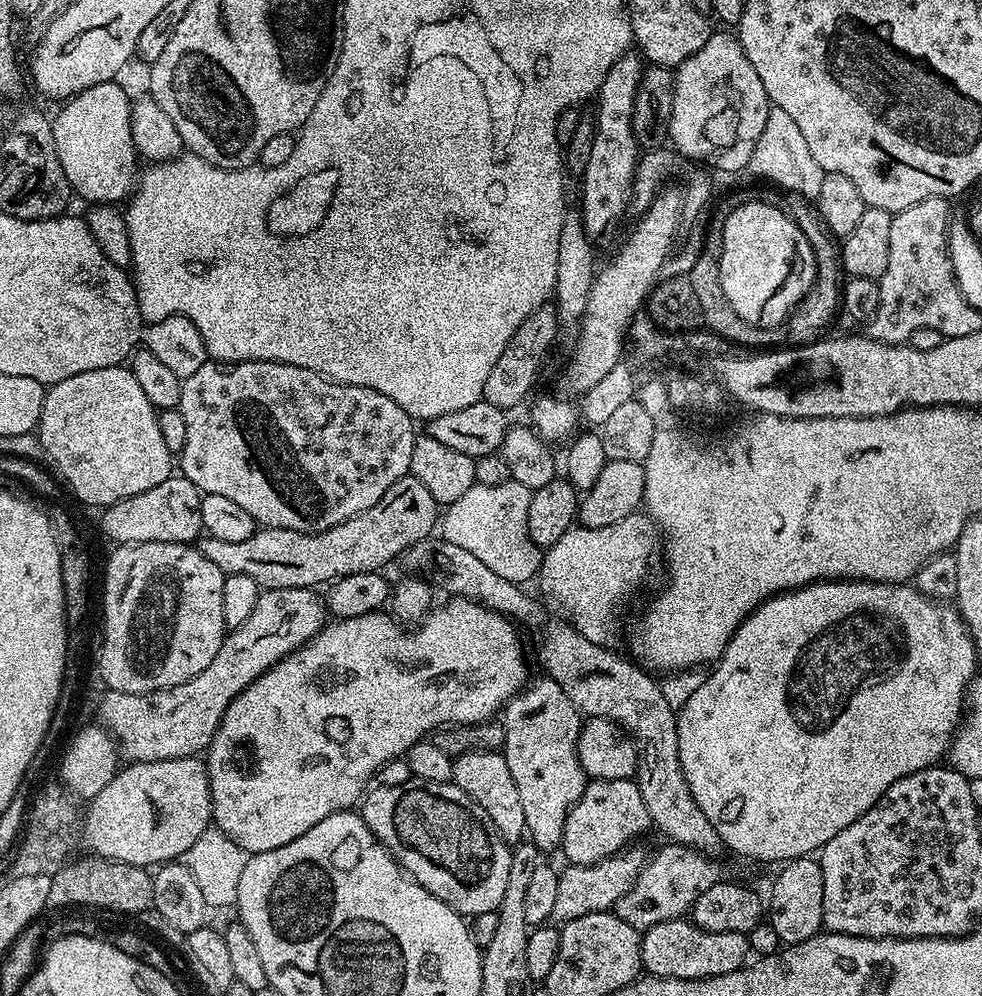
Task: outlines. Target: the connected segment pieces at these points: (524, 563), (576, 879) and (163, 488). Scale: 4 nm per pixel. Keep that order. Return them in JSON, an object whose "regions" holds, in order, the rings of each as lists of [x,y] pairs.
{"regions":[[[[509,478],[498,485],[472,484],[470,490],[445,509],[441,537],[479,558],[494,574],[511,584],[526,584],[540,571],[543,551],[530,538],[529,510],[533,489]]],[[[629,846],[622,852],[615,852],[600,864],[573,864],[560,872],[558,899],[554,901],[552,920],[563,922],[582,918],[582,914],[594,914],[615,909],[618,898],[634,886],[638,874],[644,869],[646,855],[637,846]]],[[[183,474],[170,475],[166,482],[158,482],[158,486],[142,494],[107,505],[103,509],[104,532],[116,546],[142,542],[192,544],[204,532],[201,495],[194,482],[187,480]]]]}

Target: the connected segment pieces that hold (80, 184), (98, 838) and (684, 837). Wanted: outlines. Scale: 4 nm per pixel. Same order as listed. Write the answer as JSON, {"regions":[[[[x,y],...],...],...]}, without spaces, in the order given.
{"regions":[[[[107,80],[98,86],[90,86],[63,101],[61,110],[52,120],[54,146],[58,154],[58,162],[66,174],[68,184],[77,197],[89,200],[89,205],[115,204],[129,199],[138,179],[138,157],[134,138],[130,134],[132,125],[132,100],[124,93],[124,88],[116,80]]],[[[187,756],[177,760],[129,763],[117,771],[110,786],[87,801],[86,808],[88,813],[82,816],[82,840],[84,836],[89,853],[104,860],[141,866],[179,861],[213,823],[205,761]]],[[[567,619],[548,620],[540,628],[540,664],[545,668],[547,679],[558,682],[562,686],[562,694],[574,702],[576,711],[581,717],[597,716],[613,720],[619,728],[628,733],[628,737],[636,744],[638,766],[634,777],[638,790],[642,794],[642,802],[646,802],[646,810],[652,819],[651,827],[657,828],[665,837],[665,841],[692,848],[709,858],[720,858],[726,849],[722,838],[718,838],[718,830],[710,826],[710,818],[702,814],[702,806],[694,802],[690,788],[682,774],[682,766],[678,758],[678,730],[676,729],[676,713],[663,697],[660,684],[653,673],[645,670],[639,663],[631,659],[623,660],[611,647],[590,642],[584,638]]]]}

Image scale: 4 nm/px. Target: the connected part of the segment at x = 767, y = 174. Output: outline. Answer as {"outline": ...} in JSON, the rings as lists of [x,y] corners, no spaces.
{"outline":[[[769,107],[766,126],[762,126],[762,134],[758,134],[750,172],[777,184],[784,192],[797,192],[811,201],[815,201],[824,177],[822,166],[814,162],[814,154],[810,154],[810,146],[806,146],[806,138],[802,138],[802,130],[798,130],[798,125],[791,120],[790,114],[786,114],[786,110],[773,107]]]}

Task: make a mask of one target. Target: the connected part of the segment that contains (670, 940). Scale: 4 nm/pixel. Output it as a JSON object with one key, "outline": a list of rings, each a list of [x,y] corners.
{"outline":[[[688,918],[658,922],[658,926],[643,929],[640,938],[640,963],[643,971],[658,978],[705,980],[718,974],[730,974],[743,968],[749,960],[750,949],[745,933],[702,930]]]}

